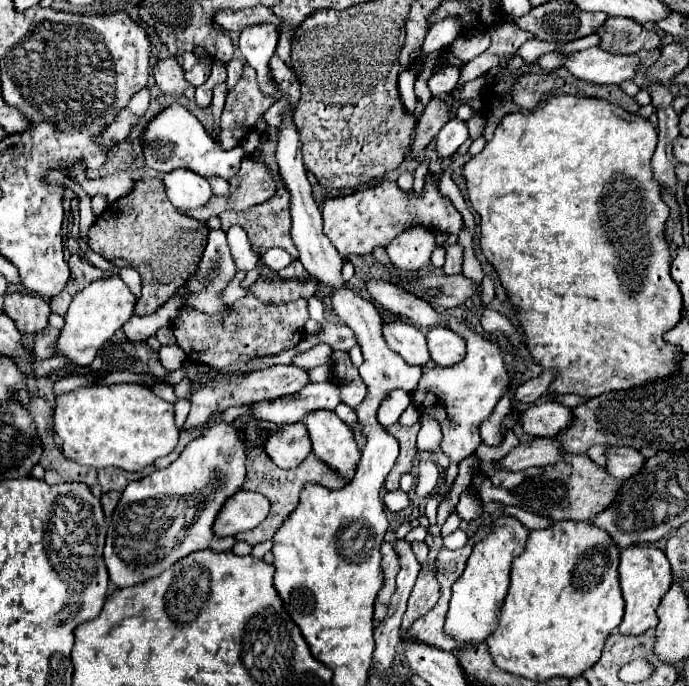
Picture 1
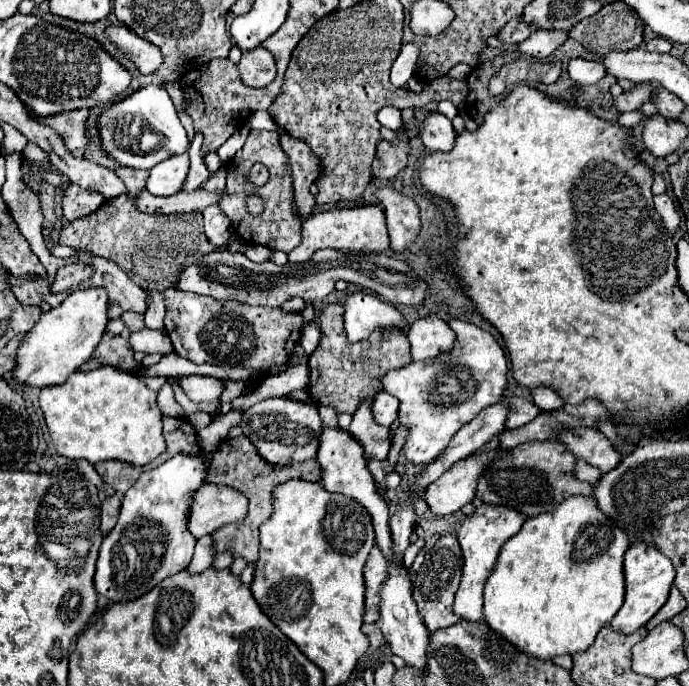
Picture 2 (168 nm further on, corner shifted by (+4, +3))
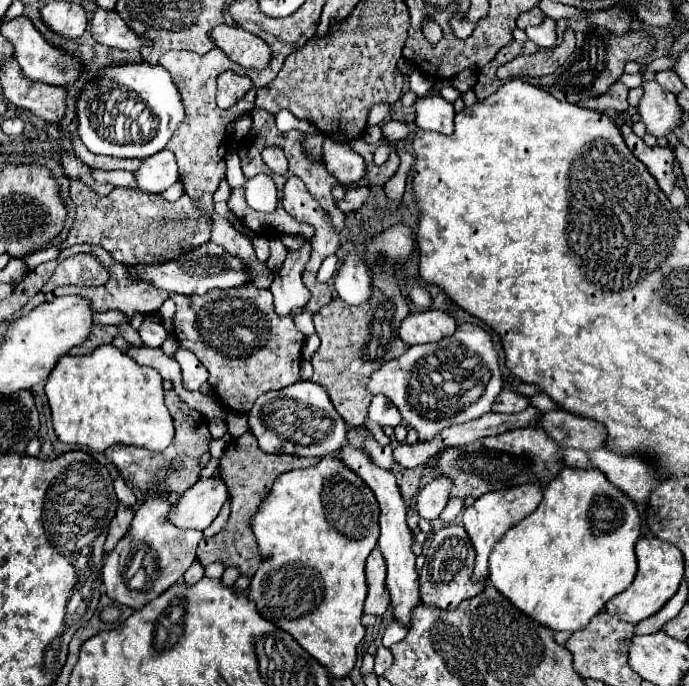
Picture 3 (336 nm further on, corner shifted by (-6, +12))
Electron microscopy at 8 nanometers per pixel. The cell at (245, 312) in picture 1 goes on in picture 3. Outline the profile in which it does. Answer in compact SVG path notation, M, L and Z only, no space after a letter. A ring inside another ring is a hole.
M245 284L243 288L229 288L227 292L215 290L203 296L183 296L169 294L175 302L177 310L173 314L173 336L179 348L191 350L199 362L209 372L209 384L219 396L225 410L243 412L251 410L251 404L269 390L281 390L301 380L301 346L305 336L295 328L293 316L279 318L273 310L273 294L269 290L259 290L253 284Z

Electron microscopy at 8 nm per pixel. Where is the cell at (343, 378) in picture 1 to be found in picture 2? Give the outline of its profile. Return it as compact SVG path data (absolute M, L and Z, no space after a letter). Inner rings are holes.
M337 303L327 305L321 311L321 319L319 319L319 327L321 327L321 341L319 347L313 351L313 355L309 357L309 395L315 403L323 403L333 407L337 413L353 413L359 405L361 399L365 399L367 395L373 393L373 387L377 385L377 377L381 377L383 373L387 373L389 369L401 369L405 365L409 365L413 361L410 353L409 341L407 337L401 333L401 339L389 333L373 333L369 339L361 341L361 343L349 343L343 323L343 307Z

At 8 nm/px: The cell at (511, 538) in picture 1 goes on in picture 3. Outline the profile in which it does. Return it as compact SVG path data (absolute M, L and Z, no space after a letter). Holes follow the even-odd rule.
M525 484L519 488L507 488L507 490L499 490L499 492L487 492L481 498L477 498L469 508L463 510L463 528L467 530L473 548L477 552L477 560L475 560L475 572L473 572L473 580L479 582L485 576L489 576L489 554L493 544L519 520L523 520L527 514L531 514L539 502L543 498L543 488L539 488L539 484Z

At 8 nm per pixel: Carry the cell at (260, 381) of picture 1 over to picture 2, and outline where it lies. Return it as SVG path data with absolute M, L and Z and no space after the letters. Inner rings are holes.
M189 375L189 377L181 377L179 383L181 383L181 389L185 391L185 395L195 403L201 403L201 401L219 403L221 393L225 391L225 381L215 379L215 377Z

